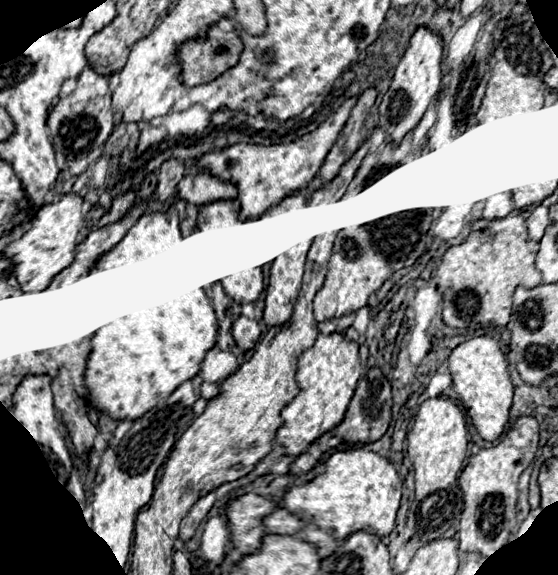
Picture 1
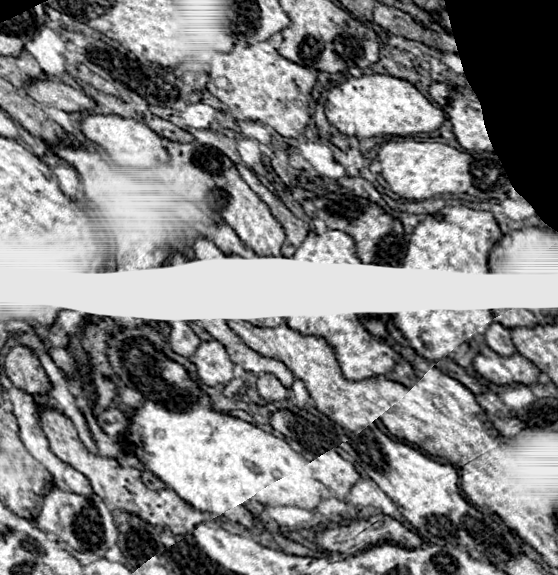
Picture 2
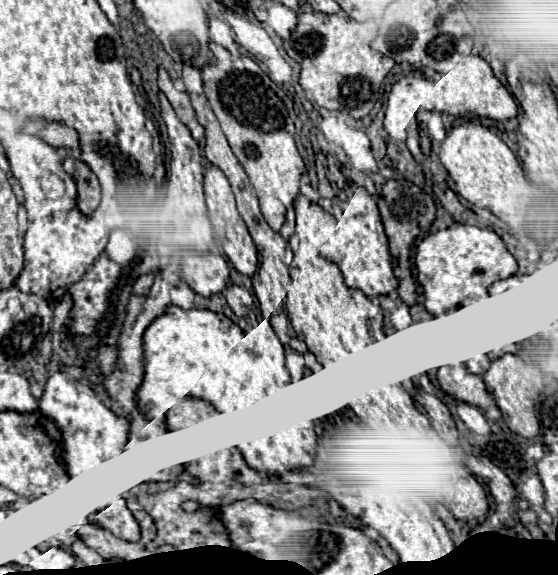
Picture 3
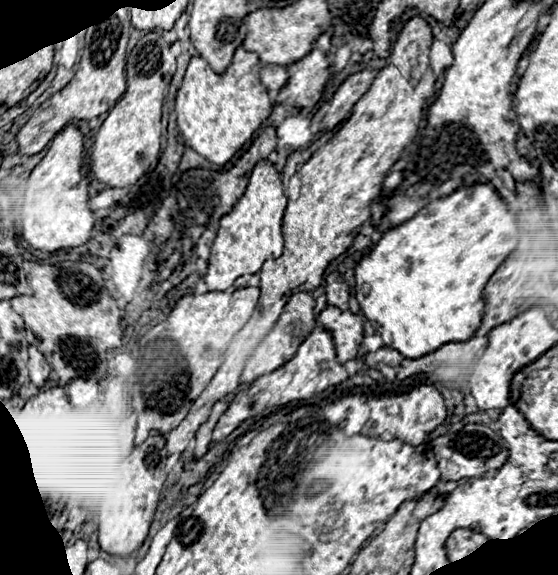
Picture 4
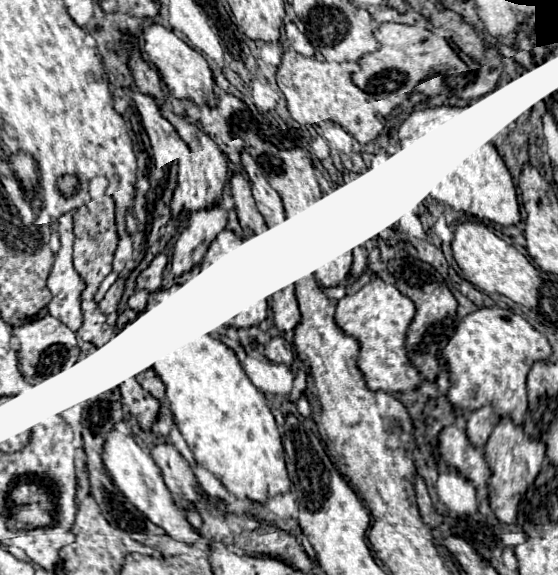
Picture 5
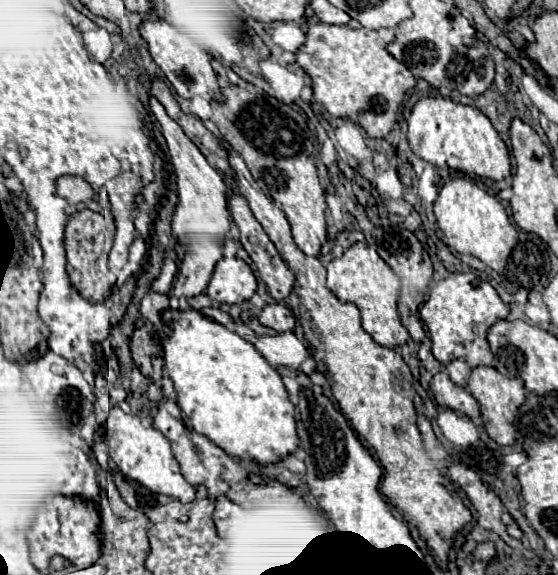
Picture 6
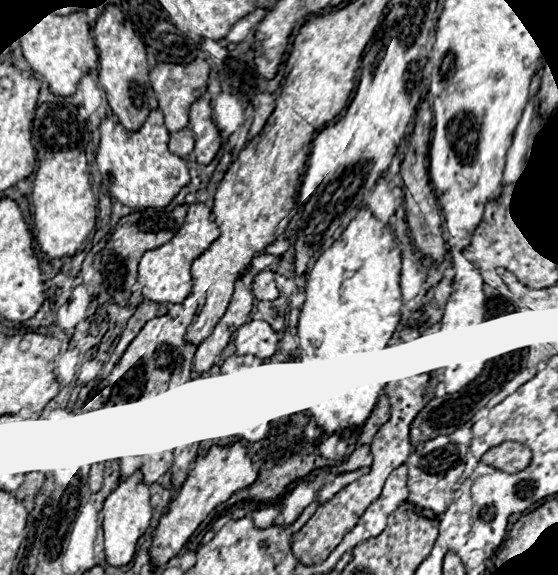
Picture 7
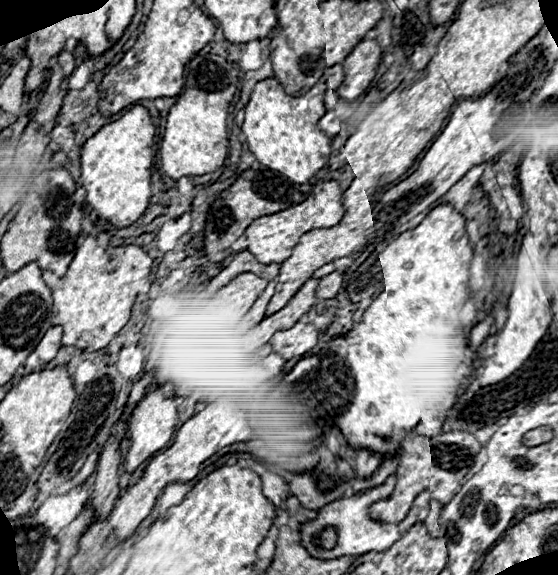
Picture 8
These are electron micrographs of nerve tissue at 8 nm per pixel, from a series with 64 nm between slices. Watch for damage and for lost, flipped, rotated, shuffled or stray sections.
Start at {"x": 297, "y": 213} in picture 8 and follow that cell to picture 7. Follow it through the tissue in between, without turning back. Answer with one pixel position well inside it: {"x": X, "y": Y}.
{"x": 165, "y": 276}

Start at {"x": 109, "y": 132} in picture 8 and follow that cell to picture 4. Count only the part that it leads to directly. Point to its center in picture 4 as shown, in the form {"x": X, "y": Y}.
{"x": 55, "y": 215}

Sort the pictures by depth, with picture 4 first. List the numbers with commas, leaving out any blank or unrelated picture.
4, 3, 1, 6, 5, 7, 2, 8

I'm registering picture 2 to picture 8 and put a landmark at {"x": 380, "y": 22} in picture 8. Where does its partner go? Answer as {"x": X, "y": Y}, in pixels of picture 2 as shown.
{"x": 557, "y": 386}

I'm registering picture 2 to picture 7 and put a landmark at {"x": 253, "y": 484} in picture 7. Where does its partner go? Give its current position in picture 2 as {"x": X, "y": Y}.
{"x": 115, "y": 328}

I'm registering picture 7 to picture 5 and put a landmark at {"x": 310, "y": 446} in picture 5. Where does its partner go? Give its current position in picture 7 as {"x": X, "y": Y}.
{"x": 318, "y": 212}

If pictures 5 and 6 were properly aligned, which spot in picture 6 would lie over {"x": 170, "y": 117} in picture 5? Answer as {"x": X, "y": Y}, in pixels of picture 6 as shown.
{"x": 181, "y": 117}

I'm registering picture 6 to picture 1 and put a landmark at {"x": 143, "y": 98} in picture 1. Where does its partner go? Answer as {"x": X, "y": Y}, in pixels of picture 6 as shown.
{"x": 88, "y": 330}

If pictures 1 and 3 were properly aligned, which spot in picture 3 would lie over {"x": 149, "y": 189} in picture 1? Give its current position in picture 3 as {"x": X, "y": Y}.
{"x": 132, "y": 311}

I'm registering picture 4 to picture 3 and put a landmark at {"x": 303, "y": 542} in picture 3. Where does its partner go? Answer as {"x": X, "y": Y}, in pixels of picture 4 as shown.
{"x": 557, "y": 160}

